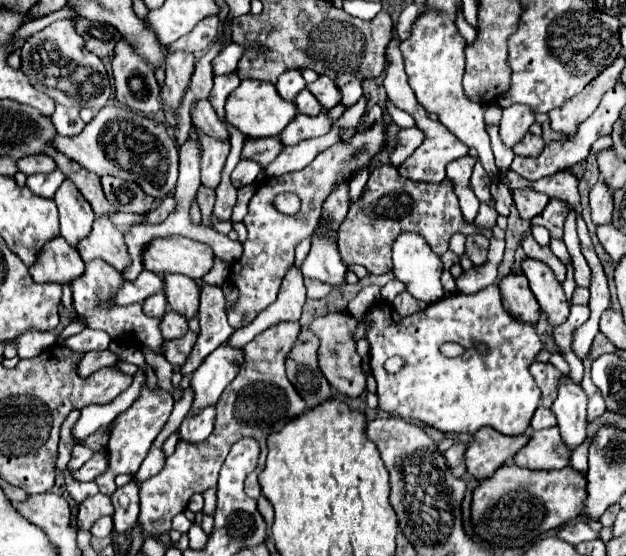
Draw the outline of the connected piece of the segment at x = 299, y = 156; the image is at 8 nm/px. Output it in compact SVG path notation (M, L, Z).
M334 128L330 130L330 134L320 136L320 138L310 138L310 140L302 140L296 146L286 146L278 158L274 158L266 170L270 170L270 174L266 172L268 178L278 178L282 174L288 172L296 172L306 168L306 164L310 164L322 150L326 150L328 146L338 142L338 132L334 132Z

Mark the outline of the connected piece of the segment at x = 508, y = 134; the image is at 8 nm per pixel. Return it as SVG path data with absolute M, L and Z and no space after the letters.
M512 104L504 110L500 120L500 136L506 146L514 146L522 136L528 132L528 128L534 124L534 112L532 108L524 104Z

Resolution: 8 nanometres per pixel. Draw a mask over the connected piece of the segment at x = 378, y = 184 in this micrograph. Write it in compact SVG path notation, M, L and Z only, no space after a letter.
M380 164L372 168L362 196L350 204L348 216L340 224L338 248L342 262L360 264L370 274L386 274L392 270L390 248L394 236L406 230L422 234L438 256L448 250L450 236L456 232L462 232L466 236L476 232L488 238L492 236L490 230L478 230L474 224L462 224L462 212L458 208L458 198L454 196L454 186L450 186L450 180L444 180L442 184L412 182L402 178L390 164Z

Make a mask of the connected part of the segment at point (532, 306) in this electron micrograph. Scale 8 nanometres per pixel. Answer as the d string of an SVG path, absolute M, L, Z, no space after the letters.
M508 274L500 280L500 296L506 312L520 322L536 324L540 318L540 306L530 292L528 280L522 274Z

